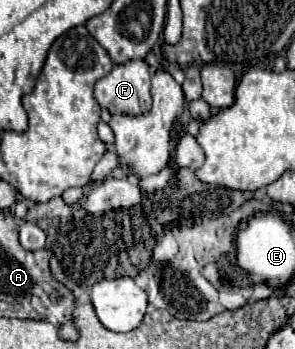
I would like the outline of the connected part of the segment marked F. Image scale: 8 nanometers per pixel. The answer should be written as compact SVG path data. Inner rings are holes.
M132 59L96 81L94 97L110 113L144 113L150 107L150 67L144 59Z

